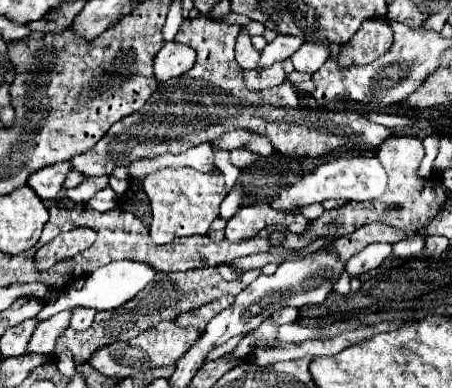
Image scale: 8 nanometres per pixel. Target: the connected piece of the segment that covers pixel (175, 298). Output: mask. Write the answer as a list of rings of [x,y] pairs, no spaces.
[[[216,267],[192,269],[192,271],[182,271],[182,273],[160,273],[158,281],[154,281],[154,285],[146,285],[146,289],[142,289],[142,293],[138,293],[138,297],[134,297],[134,301],[128,301],[126,305],[122,305],[114,311],[98,311],[92,327],[86,329],[84,333],[72,331],[70,327],[66,331],[62,331],[62,335],[58,335],[54,353],[50,357],[56,361],[62,351],[68,351],[72,355],[74,363],[82,365],[100,347],[112,345],[116,341],[128,341],[132,337],[138,337],[142,331],[152,329],[154,325],[158,325],[162,321],[174,321],[178,315],[192,311],[192,309],[198,309],[198,307],[202,307],[222,295],[238,295],[261,273],[261,268],[250,269],[233,283],[226,283],[220,277],[220,273],[216,271]]]

